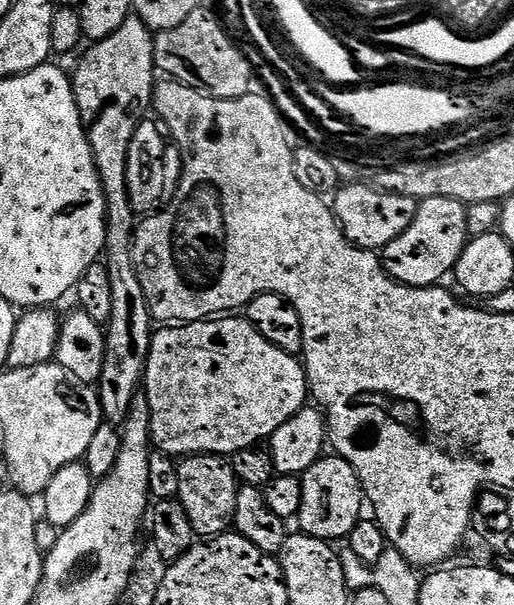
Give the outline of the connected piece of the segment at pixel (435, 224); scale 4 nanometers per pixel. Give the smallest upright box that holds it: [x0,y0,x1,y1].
[383,199,470,289]

